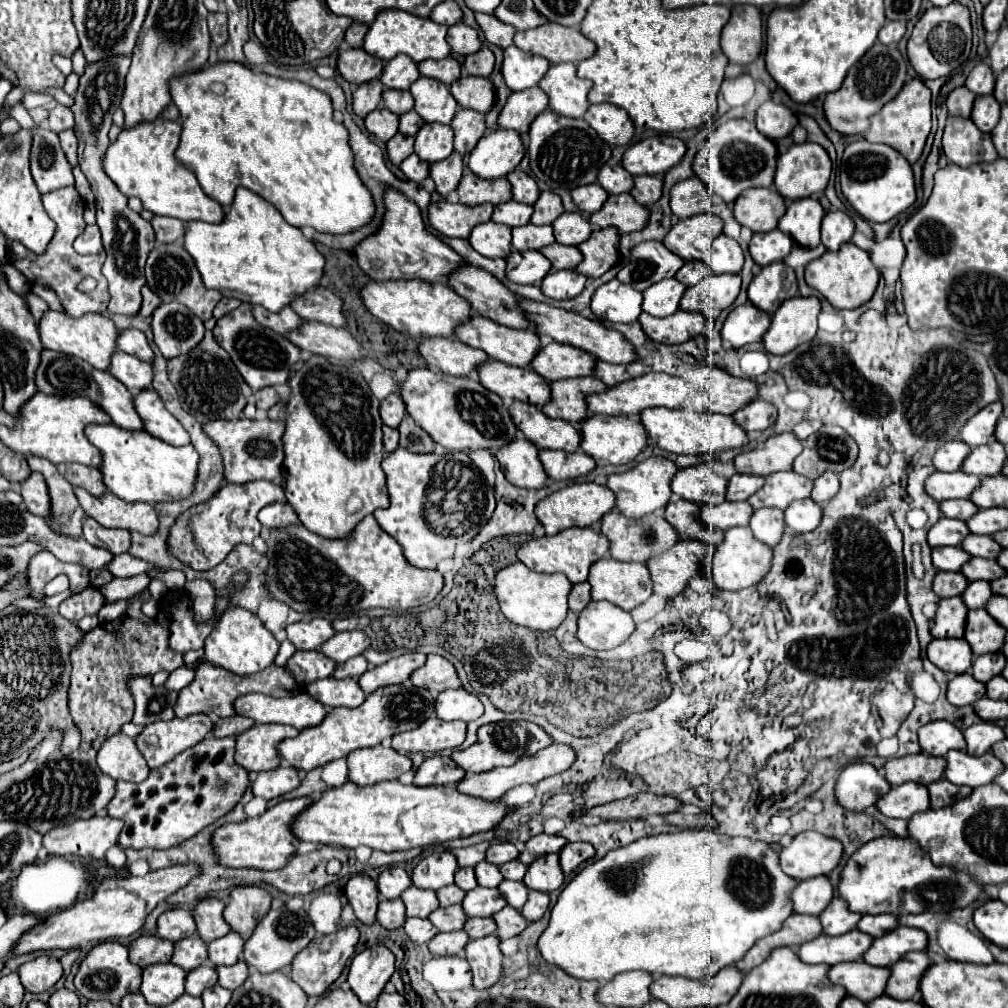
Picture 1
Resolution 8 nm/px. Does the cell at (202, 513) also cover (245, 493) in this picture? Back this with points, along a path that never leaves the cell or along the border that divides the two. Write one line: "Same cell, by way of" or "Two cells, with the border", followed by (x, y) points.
Same cell, by way of (224, 504)

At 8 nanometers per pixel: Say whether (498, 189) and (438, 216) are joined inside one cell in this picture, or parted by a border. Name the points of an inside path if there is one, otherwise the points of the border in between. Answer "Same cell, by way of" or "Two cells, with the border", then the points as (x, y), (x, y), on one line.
Two cells, with the border (456, 199), (461, 204), (465, 204), (465, 206), (473, 207), (489, 203), (493, 204), (494, 207)

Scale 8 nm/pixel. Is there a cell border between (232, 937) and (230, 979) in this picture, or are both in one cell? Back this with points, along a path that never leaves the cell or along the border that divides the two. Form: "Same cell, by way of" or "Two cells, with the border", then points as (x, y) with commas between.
Two cells, with the border (214, 966), (230, 966), (231, 964), (236, 964), (240, 959), (242, 959)

